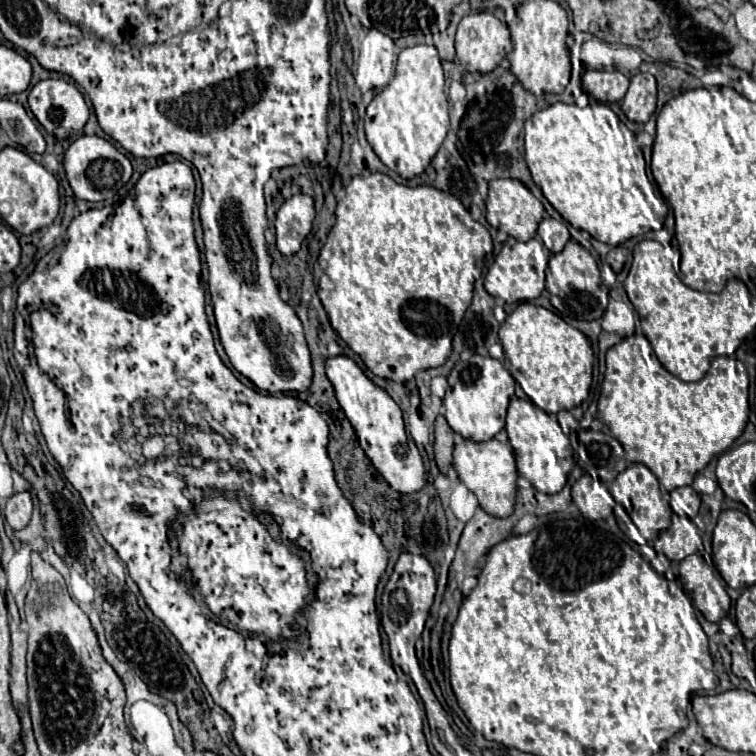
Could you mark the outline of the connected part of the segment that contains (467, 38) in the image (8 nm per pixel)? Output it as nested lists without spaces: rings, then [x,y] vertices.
[[[477,12],[477,14],[469,14],[459,22],[457,28],[457,36],[455,36],[455,52],[457,52],[457,60],[467,68],[467,70],[475,70],[475,72],[491,72],[501,60],[503,56],[507,56],[513,50],[511,46],[511,36],[509,36],[509,28],[505,22],[497,20],[493,14],[489,12]]]

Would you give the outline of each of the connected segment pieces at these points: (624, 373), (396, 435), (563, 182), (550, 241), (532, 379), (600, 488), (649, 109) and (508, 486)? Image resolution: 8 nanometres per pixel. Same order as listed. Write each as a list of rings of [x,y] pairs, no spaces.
[[[643,334],[627,336],[607,350],[607,370],[601,384],[597,412],[605,425],[603,432],[621,442],[625,448],[625,460],[645,464],[657,476],[662,489],[668,492],[679,486],[689,486],[693,476],[701,472],[713,456],[725,452],[741,436],[750,412],[749,376],[744,364],[733,357],[717,357],[703,380],[683,382],[661,366]]]
[[[333,356],[325,362],[325,372],[335,388],[335,396],[349,418],[351,426],[357,432],[359,444],[365,450],[371,464],[381,472],[381,476],[389,482],[389,486],[401,494],[417,492],[425,486],[425,466],[423,458],[415,446],[415,442],[407,436],[401,408],[395,404],[395,400],[379,388],[375,382],[371,382],[365,372],[357,366],[355,360],[347,356]]]
[[[557,102],[527,118],[525,162],[533,174],[533,182],[541,188],[551,206],[573,228],[589,232],[599,242],[619,246],[625,240],[651,230],[658,231],[664,227],[672,235],[675,232],[673,211],[669,210],[663,197],[657,196],[654,185],[647,178],[646,162],[636,135],[603,102],[589,102],[585,108]]]
[[[545,218],[541,220],[539,224],[539,230],[537,230],[539,238],[543,240],[543,244],[551,250],[551,252],[561,252],[563,246],[569,242],[571,234],[567,230],[567,226],[555,218]]]
[[[521,302],[501,324],[499,338],[511,362],[511,376],[541,410],[549,414],[571,410],[589,396],[593,372],[593,350],[589,340],[555,312],[531,302]]]
[[[592,466],[573,484],[571,496],[587,520],[597,521],[613,512],[615,500]]]
[[[639,72],[631,78],[631,86],[621,102],[621,110],[633,122],[647,122],[657,106],[657,82],[653,74]]]
[[[491,438],[487,442],[457,440],[453,450],[453,468],[459,474],[459,480],[477,496],[479,506],[491,516],[509,516],[513,512],[515,494],[517,494],[517,466],[513,458],[513,448]]]

